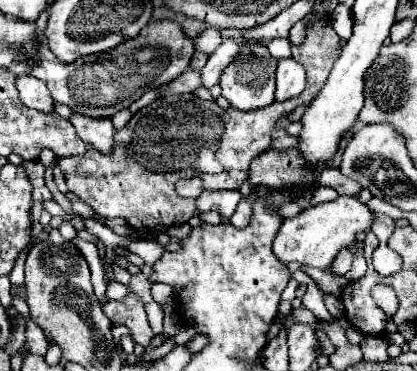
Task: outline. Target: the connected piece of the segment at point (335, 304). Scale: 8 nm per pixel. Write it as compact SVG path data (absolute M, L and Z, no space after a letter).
M325 295L325 307L331 315L335 317L343 317L343 305L341 305L341 299L335 297L335 295Z

